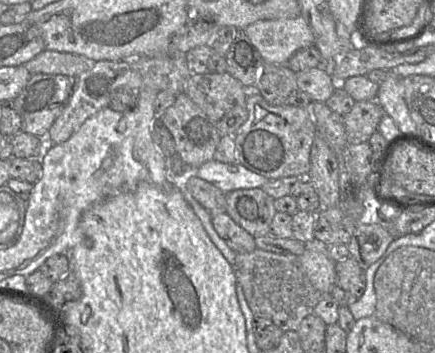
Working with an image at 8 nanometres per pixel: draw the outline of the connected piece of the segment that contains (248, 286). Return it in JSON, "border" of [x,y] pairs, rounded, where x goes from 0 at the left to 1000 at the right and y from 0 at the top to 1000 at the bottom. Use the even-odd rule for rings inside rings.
{"border":[[[595,703],[579,714],[543,717],[536,765],[582,892],[625,907],[653,941],[685,941],[694,907],[722,887],[726,864],[745,841],[715,805],[687,725],[674,720],[628,717]]]}

